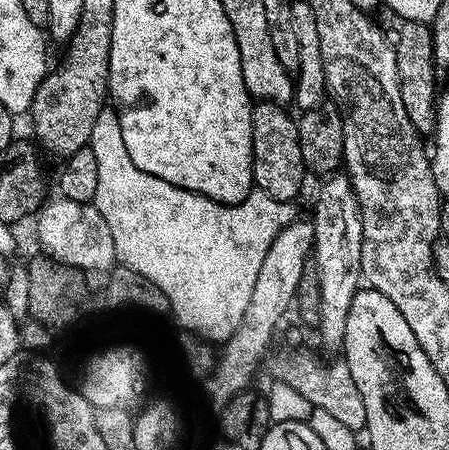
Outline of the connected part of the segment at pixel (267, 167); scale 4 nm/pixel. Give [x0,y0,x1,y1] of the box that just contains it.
[252,100,308,202]

